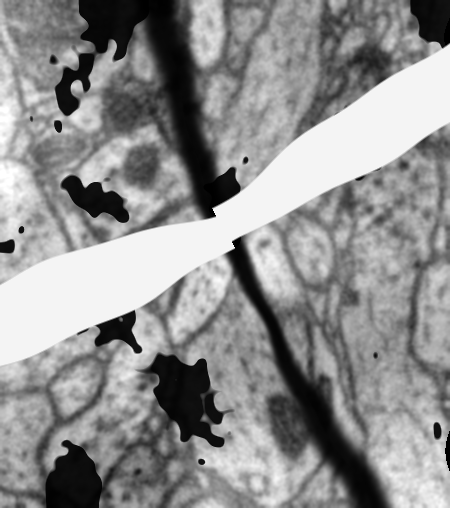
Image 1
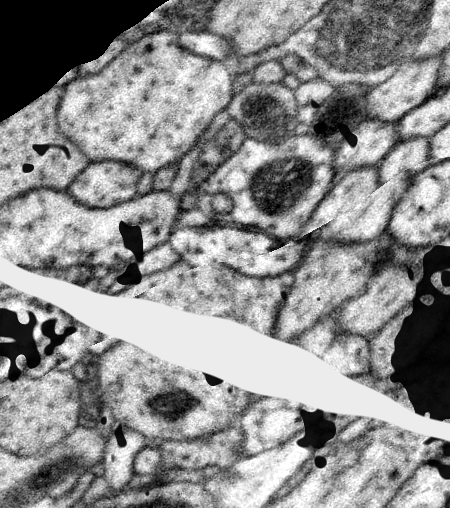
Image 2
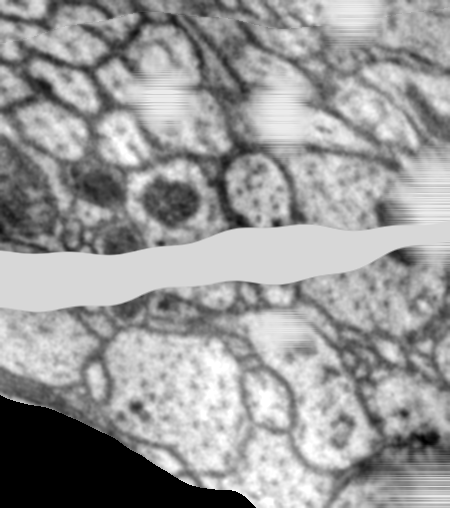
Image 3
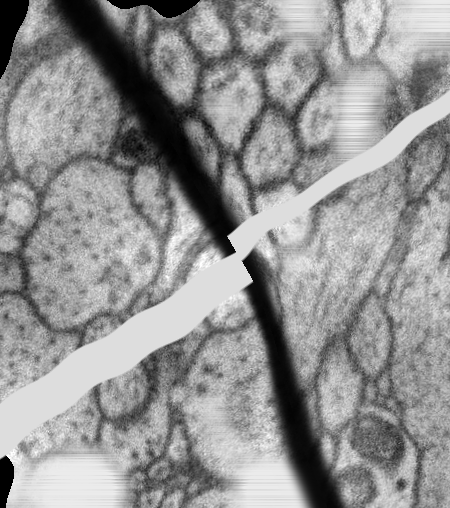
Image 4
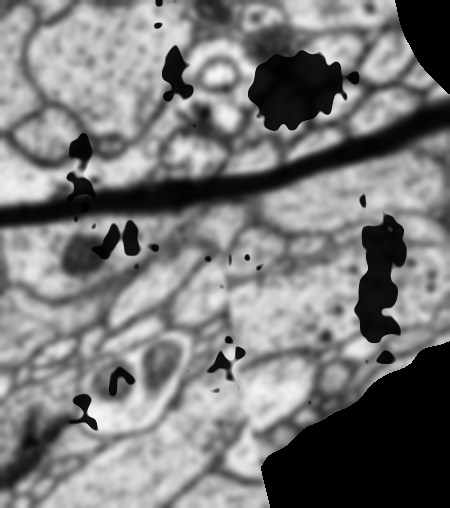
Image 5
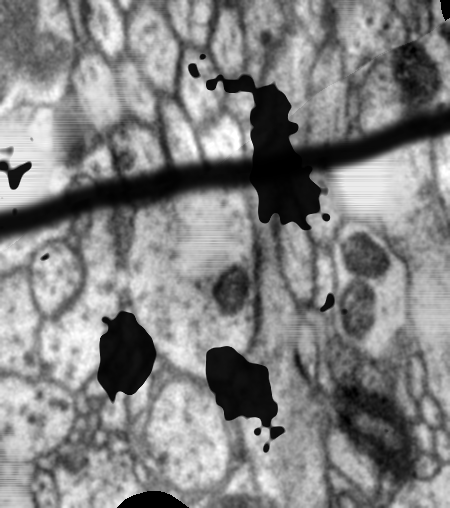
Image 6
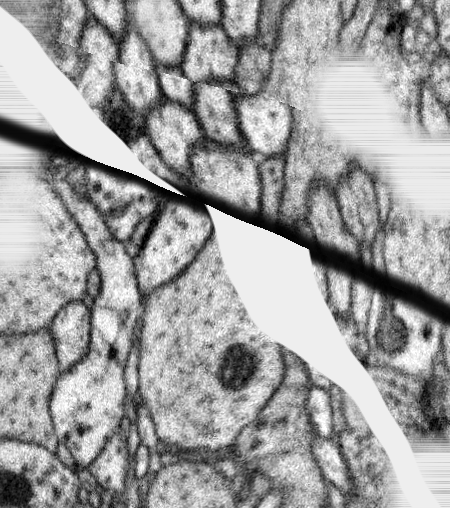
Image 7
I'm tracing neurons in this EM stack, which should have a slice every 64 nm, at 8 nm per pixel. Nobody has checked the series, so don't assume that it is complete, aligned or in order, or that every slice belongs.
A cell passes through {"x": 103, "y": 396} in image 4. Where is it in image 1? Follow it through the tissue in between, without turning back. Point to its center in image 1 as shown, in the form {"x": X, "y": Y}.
{"x": 75, "y": 393}

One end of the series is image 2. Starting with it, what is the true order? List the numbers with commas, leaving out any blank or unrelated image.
2, 3, 1, 7, 5, 6, 4

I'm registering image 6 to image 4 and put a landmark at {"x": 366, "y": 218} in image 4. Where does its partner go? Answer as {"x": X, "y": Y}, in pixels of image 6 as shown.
{"x": 321, "y": 119}

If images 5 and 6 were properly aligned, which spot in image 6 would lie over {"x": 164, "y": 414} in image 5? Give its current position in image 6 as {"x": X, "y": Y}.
{"x": 399, "y": 257}

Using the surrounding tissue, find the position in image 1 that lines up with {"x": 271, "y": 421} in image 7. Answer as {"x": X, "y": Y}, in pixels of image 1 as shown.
{"x": 310, "y": 499}

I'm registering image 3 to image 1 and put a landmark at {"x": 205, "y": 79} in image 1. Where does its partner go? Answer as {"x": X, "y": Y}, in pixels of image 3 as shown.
{"x": 103, "y": 4}

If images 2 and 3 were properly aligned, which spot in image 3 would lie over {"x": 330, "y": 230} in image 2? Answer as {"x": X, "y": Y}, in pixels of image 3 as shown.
{"x": 213, "y": 145}

